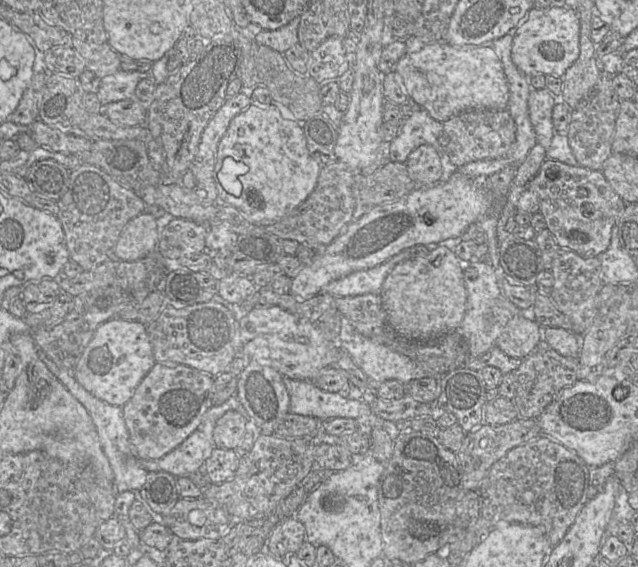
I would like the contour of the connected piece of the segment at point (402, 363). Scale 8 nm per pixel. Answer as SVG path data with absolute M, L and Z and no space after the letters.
M343 316L341 319L341 330L337 344L342 351L350 355L353 362L360 367L370 381L376 385L391 379L397 380L403 385L407 385L417 378L429 376L419 364L414 362L408 356L399 353L384 343L380 343L360 334L350 321Z

